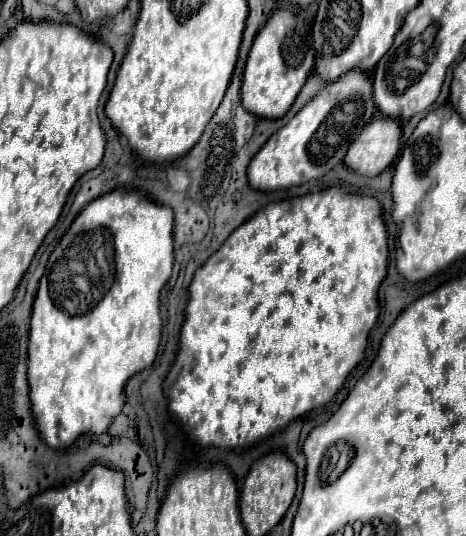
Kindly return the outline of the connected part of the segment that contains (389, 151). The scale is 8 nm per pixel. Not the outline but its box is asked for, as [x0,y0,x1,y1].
[345,117,401,177]

